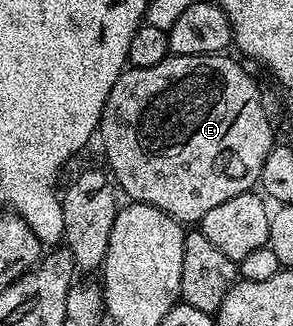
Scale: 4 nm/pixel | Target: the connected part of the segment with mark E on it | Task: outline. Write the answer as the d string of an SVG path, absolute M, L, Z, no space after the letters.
M170 54L160 64L152 64L152 68L123 70L116 84L112 84L97 133L100 138L102 134L105 165L116 186L118 181L117 189L122 189L130 202L143 202L162 210L180 224L198 224L216 204L224 204L232 196L249 194L259 185L264 160L276 145L274 126L266 115L257 80L228 55Z

